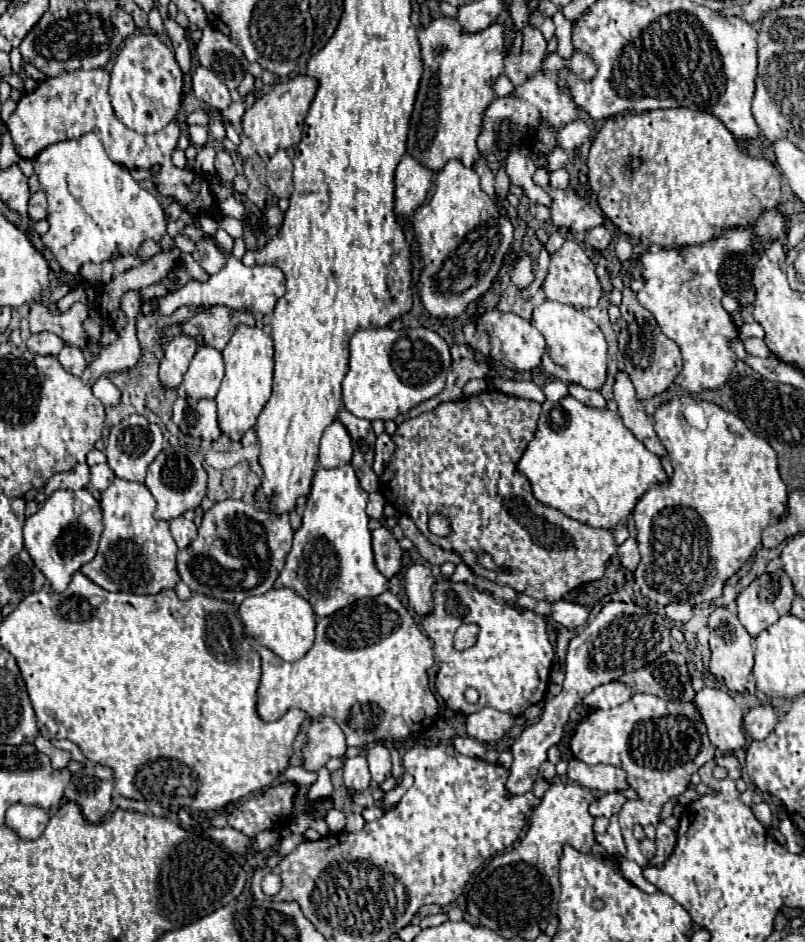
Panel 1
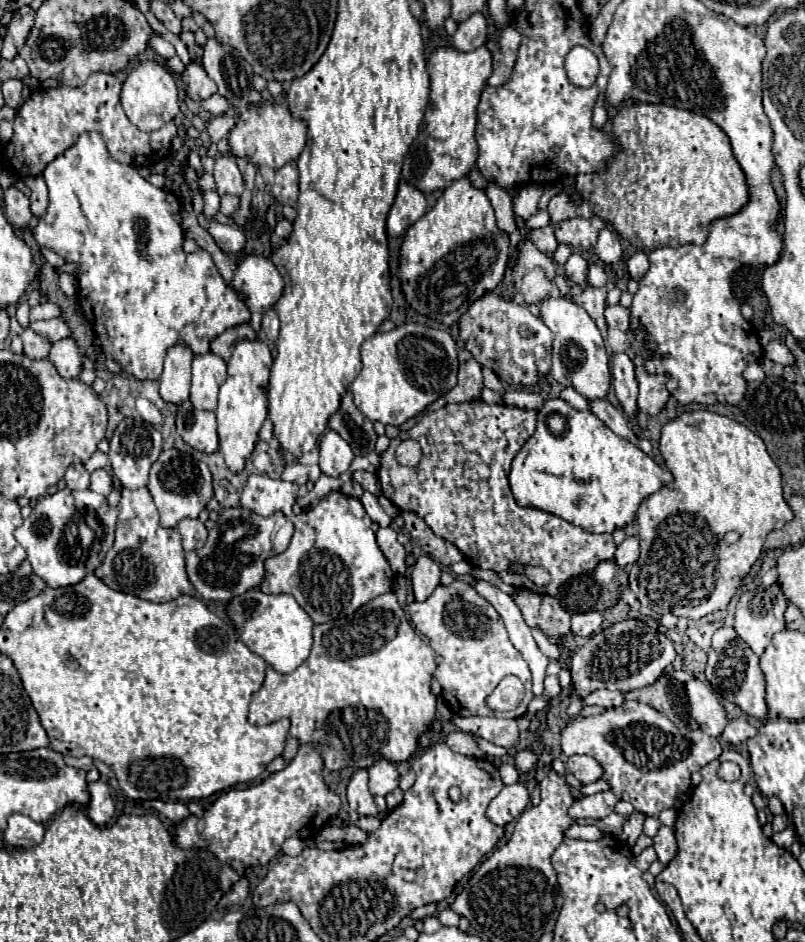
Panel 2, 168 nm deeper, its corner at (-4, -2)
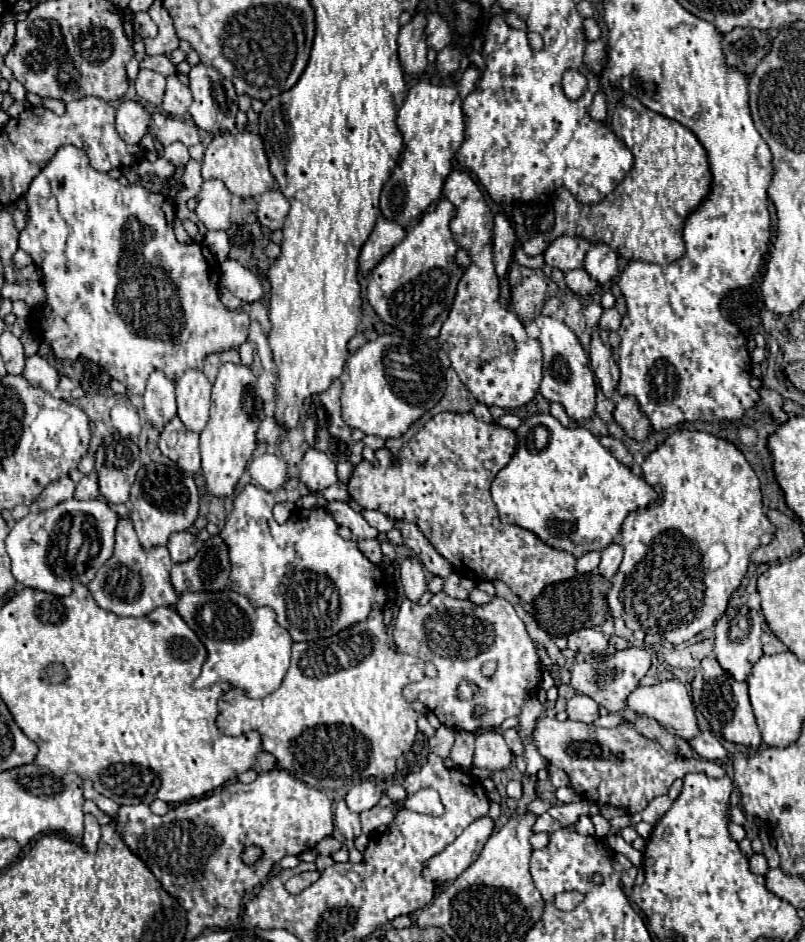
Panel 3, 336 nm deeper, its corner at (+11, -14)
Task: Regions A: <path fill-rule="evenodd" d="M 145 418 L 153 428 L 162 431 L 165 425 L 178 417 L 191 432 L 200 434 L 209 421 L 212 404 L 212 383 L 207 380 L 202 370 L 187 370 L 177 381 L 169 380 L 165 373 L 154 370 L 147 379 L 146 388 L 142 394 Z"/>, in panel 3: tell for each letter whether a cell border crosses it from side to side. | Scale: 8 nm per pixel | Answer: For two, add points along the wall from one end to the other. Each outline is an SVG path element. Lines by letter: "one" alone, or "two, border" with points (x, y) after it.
A: two, border (174, 381), (175, 399), (177, 416)

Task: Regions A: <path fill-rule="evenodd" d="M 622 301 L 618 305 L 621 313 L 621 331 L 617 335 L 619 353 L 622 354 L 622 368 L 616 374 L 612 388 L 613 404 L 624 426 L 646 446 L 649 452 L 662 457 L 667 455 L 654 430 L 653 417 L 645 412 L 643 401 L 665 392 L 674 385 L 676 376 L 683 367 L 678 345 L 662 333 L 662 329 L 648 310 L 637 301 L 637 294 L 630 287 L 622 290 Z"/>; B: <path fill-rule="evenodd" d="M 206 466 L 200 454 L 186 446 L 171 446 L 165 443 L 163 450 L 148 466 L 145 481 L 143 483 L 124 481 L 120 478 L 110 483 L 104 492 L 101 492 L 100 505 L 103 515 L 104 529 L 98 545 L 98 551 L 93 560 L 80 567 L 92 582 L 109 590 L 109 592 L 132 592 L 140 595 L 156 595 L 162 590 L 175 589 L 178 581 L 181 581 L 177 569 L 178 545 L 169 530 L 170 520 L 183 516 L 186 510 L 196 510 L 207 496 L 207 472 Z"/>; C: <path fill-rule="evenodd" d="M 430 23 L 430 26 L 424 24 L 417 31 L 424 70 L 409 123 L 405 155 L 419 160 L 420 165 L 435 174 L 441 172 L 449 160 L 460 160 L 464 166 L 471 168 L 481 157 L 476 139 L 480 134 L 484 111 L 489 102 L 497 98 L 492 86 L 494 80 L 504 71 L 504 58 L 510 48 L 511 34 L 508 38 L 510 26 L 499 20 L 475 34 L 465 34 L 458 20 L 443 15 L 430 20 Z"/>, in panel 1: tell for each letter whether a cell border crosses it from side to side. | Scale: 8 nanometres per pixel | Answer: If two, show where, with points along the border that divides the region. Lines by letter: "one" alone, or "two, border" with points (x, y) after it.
A: two, border (622, 367), (633, 385), (635, 395), (642, 401)
B: two, border (142, 483), (155, 500), (153, 515), (168, 523)
C: one

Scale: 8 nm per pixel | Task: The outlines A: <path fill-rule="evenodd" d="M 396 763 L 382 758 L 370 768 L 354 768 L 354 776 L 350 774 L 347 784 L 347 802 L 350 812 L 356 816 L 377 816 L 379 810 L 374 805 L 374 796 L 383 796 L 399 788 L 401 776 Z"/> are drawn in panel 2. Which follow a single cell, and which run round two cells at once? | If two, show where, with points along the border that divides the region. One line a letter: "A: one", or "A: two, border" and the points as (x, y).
A: two, border (367, 768), (368, 789), (373, 797)

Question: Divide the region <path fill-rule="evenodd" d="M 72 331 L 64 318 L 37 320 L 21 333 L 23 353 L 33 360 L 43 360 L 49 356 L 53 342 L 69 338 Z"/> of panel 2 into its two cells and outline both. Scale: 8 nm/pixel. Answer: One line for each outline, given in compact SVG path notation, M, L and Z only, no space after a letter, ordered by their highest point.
M60 316L57 318L37 320L30 324L30 329L36 332L39 336L43 336L45 340L49 342L58 342L63 338L69 338L72 335L72 331L68 323L64 318Z
M25 328L21 333L23 342L23 353L25 356L33 360L43 360L49 356L52 348L52 342L45 340L43 336L39 336L30 328Z

